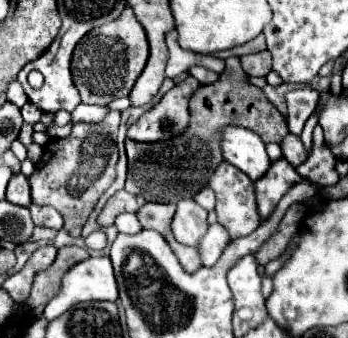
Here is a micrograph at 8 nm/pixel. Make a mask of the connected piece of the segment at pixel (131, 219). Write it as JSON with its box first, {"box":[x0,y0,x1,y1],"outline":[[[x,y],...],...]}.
{"box":[115,213,141,233],"outline":[[[121,213],[115,219],[115,225],[117,225],[119,233],[139,233],[141,231],[141,223],[135,213]]]}

